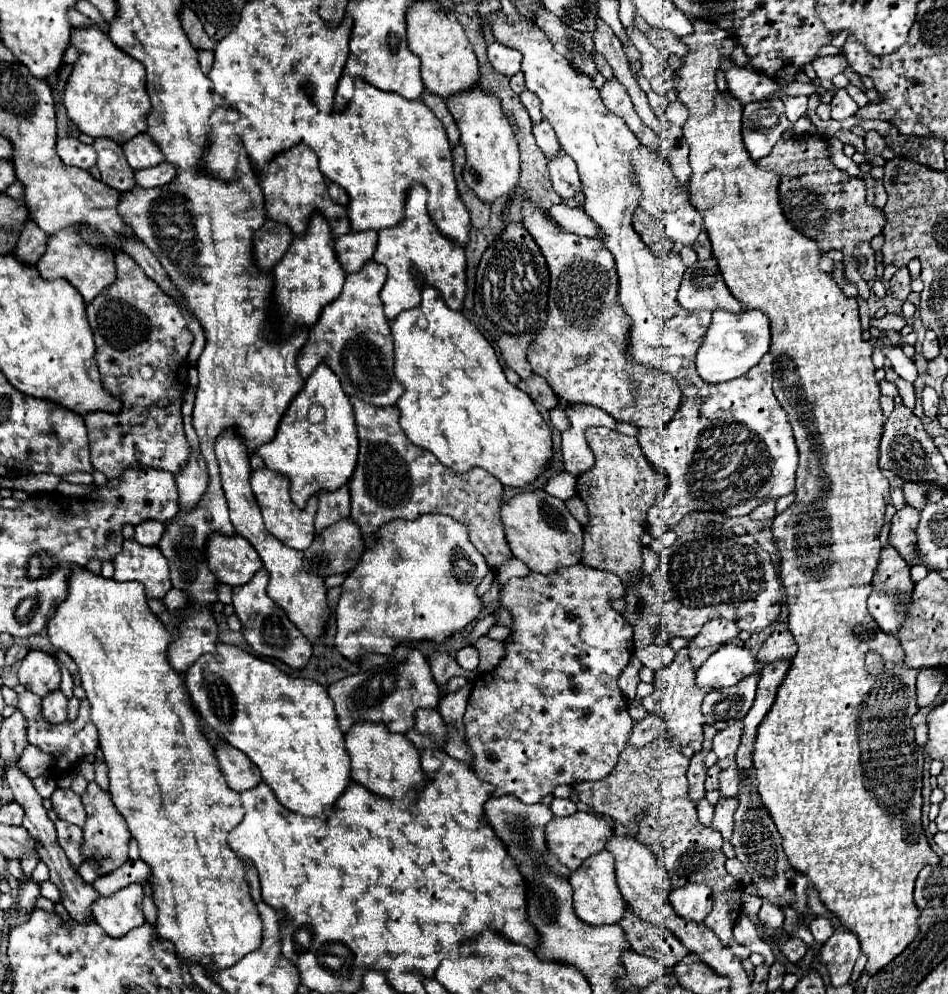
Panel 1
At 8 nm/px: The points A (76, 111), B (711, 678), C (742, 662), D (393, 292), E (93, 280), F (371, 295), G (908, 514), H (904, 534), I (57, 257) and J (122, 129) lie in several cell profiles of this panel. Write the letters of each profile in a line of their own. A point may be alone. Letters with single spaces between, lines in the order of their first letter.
A J
B C
D
E I
F
G H

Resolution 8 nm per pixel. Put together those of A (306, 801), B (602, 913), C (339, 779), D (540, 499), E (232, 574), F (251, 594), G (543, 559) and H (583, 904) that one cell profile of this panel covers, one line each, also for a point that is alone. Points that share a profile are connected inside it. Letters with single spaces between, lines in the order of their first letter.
A C
B H
D G
E
F

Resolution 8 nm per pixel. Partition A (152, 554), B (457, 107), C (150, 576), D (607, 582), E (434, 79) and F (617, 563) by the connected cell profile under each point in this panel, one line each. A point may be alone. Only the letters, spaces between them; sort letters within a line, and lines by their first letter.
A C
B
D
E
F

